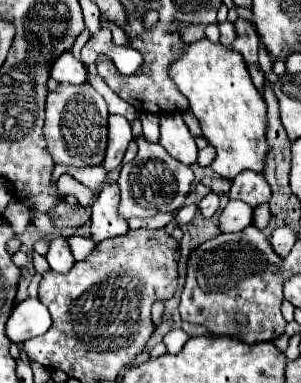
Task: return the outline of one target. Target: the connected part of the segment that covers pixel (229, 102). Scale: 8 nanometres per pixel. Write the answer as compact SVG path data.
M210 40L188 44L184 54L172 64L170 76L188 98L194 116L202 126L202 136L216 150L210 168L224 180L234 180L240 172L262 172L266 158L266 102L256 90L246 70L242 54Z

